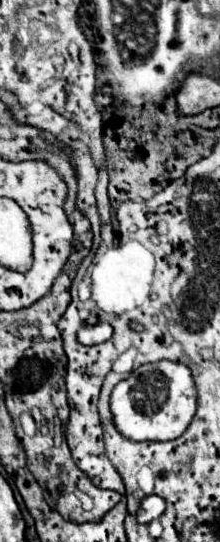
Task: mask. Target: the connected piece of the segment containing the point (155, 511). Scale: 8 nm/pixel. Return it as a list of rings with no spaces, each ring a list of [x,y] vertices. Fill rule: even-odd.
[[[149,495],[141,501],[141,509],[137,513],[137,521],[139,523],[149,523],[157,517],[161,517],[165,511],[165,499],[157,497],[157,495]]]

